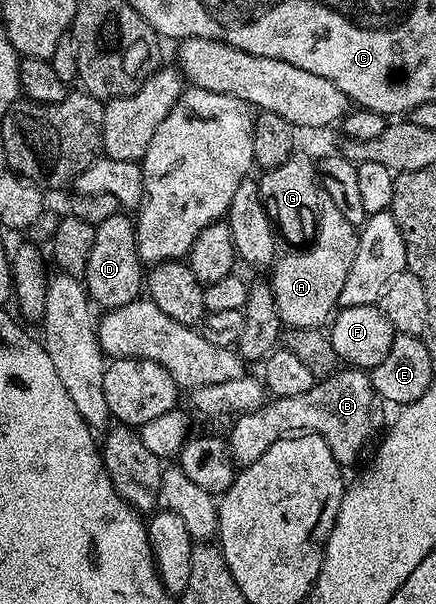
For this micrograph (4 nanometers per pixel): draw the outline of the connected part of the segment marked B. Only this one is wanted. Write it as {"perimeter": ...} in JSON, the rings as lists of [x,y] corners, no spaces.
{"perimeter":[[[338,369],[325,379],[314,382],[313,387],[299,397],[274,398],[258,411],[238,414],[227,434],[229,454],[238,468],[250,467],[267,453],[267,449],[271,449],[271,445],[275,445],[275,441],[306,431],[323,437],[335,461],[348,465],[360,457],[361,450],[373,438],[378,438],[386,422],[384,409],[381,396],[373,388],[372,378],[364,370]]]}

